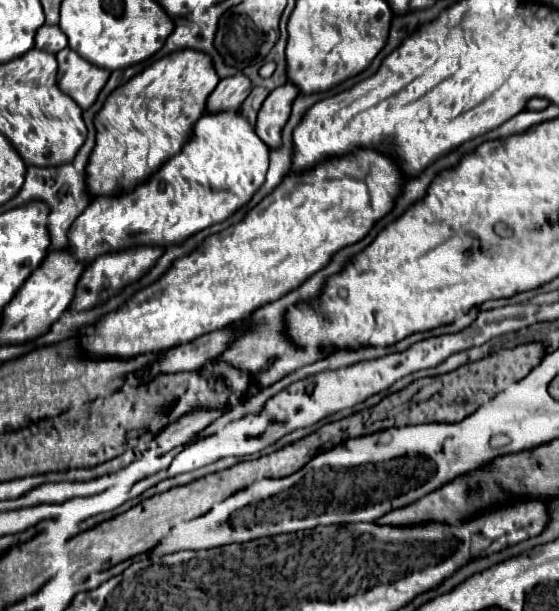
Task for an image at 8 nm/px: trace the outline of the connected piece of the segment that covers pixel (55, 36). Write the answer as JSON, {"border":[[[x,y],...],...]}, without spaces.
{"border":[[[42,25],[36,33],[36,49],[40,51],[48,51],[52,55],[56,55],[58,51],[62,51],[64,47],[68,47],[68,39],[66,35],[60,31],[58,25],[54,27],[46,27]]]}

